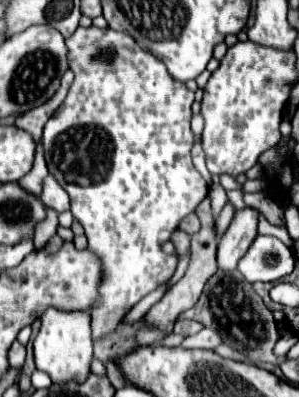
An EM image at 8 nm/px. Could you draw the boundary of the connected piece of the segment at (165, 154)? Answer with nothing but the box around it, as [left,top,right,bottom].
[42,26,208,338]

